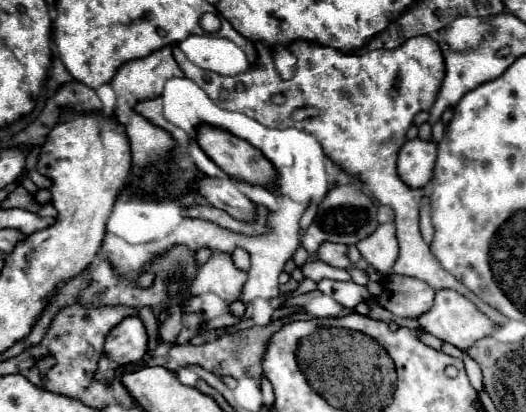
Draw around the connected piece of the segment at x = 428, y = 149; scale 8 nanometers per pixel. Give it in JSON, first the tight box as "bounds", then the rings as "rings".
{"bounds":[397,137,437,189],"rings":[[[415,137],[407,141],[401,147],[397,161],[397,173],[401,181],[415,189],[425,187],[433,177],[435,155],[437,155],[437,145],[431,139],[425,141]]]}

